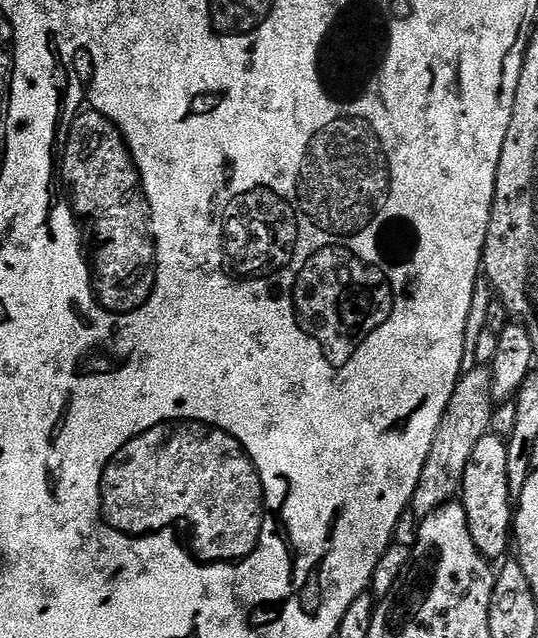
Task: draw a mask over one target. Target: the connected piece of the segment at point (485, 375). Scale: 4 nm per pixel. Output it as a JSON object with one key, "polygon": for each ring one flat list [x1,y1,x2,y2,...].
{"polygon":[[468,367,459,377,449,398,449,406,445,406,429,458,425,458,421,478,417,482,417,490,413,490,409,508,412,513,416,512,416,517,425,517,443,504,452,503,460,495,465,466,469,466,469,454,473,454,473,446,491,432,492,411,490,367]]}

